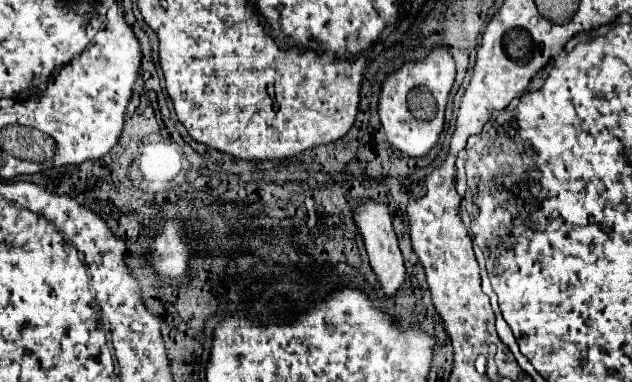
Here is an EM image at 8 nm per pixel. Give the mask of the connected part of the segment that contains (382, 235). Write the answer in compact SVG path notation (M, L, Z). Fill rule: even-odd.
M364 202L354 210L354 222L358 224L364 244L366 244L366 252L370 258L370 266L380 282L380 288L384 292L384 296L394 298L396 292L400 290L400 286L406 280L406 268L404 268L404 260L402 260L402 252L398 248L398 240L396 234L392 230L392 220L388 214L388 208L382 204L374 204L374 202Z

